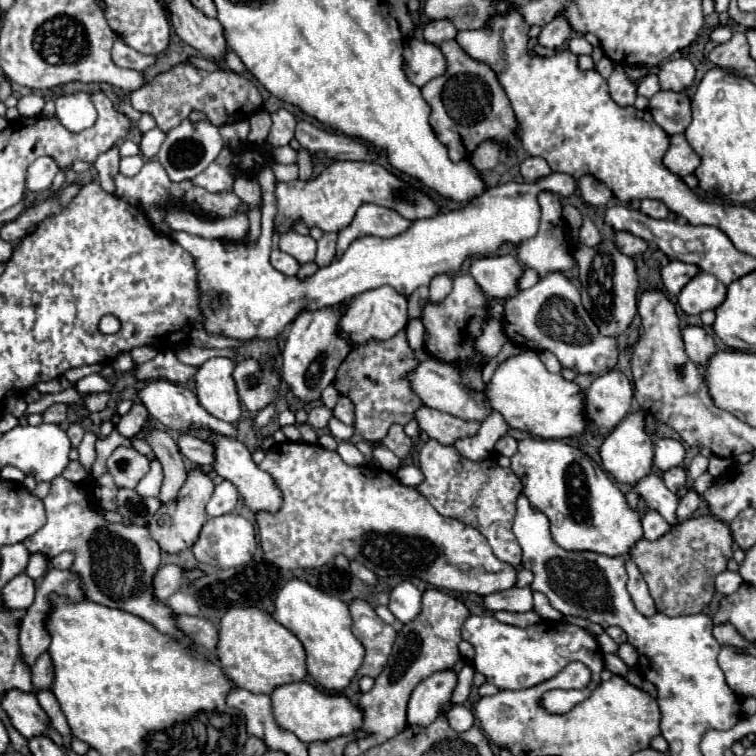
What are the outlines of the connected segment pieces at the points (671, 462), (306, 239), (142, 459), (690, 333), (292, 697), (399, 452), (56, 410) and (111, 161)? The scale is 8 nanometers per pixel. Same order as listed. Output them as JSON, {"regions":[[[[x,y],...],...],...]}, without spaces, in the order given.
{"regions":[[[[657,439],[655,443],[655,465],[661,471],[681,465],[685,459],[685,447],[677,439]]],[[[289,231],[289,233],[281,235],[279,249],[285,251],[285,253],[289,253],[289,255],[293,255],[303,265],[303,263],[315,259],[317,243],[309,235],[299,235],[297,231]]],[[[117,447],[107,459],[107,473],[117,487],[135,489],[143,475],[149,471],[149,459],[133,447]]],[[[685,327],[683,341],[689,359],[703,369],[709,365],[709,359],[717,353],[713,337],[703,327]]],[[[299,681],[299,683],[289,683],[281,685],[271,693],[273,701],[273,713],[275,721],[295,733],[303,743],[313,743],[313,741],[329,741],[341,735],[349,735],[357,731],[363,725],[363,709],[357,707],[355,703],[349,701],[345,695],[331,695],[319,691],[315,685],[309,681]]],[[[395,423],[395,425],[389,427],[387,437],[381,439],[381,445],[385,445],[387,449],[391,449],[399,459],[405,459],[409,455],[411,447],[413,447],[411,439],[403,431],[403,425],[399,425],[399,423]]],[[[57,403],[57,405],[51,405],[45,413],[43,413],[43,419],[45,423],[63,423],[67,419],[67,405],[63,403]]],[[[111,147],[109,151],[101,153],[95,161],[95,167],[99,171],[99,179],[101,179],[101,187],[107,191],[107,193],[113,193],[115,185],[111,183],[111,175],[119,173],[119,147]]]]}

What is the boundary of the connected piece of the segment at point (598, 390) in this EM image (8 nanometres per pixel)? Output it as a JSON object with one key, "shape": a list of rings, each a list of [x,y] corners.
{"shape":[[[607,371],[605,375],[597,377],[589,391],[585,393],[585,415],[589,419],[589,431],[599,431],[601,435],[607,435],[629,411],[633,401],[633,387],[629,379],[621,371]]]}

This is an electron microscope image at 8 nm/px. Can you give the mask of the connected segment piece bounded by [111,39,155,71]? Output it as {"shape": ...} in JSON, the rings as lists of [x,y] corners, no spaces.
{"shape":[[[121,39],[115,41],[113,51],[111,51],[111,59],[113,59],[113,63],[117,67],[121,67],[121,69],[135,69],[135,71],[141,71],[141,69],[145,69],[145,67],[155,63],[155,57],[139,55],[135,49],[127,47]]]}

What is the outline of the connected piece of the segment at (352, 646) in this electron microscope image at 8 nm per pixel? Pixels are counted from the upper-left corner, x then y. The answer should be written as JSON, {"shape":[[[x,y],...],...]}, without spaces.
{"shape":[[[291,579],[275,597],[273,619],[303,643],[307,651],[307,671],[321,687],[343,691],[349,685],[363,661],[365,649],[351,633],[349,607],[341,599],[323,593],[301,579]]]}

